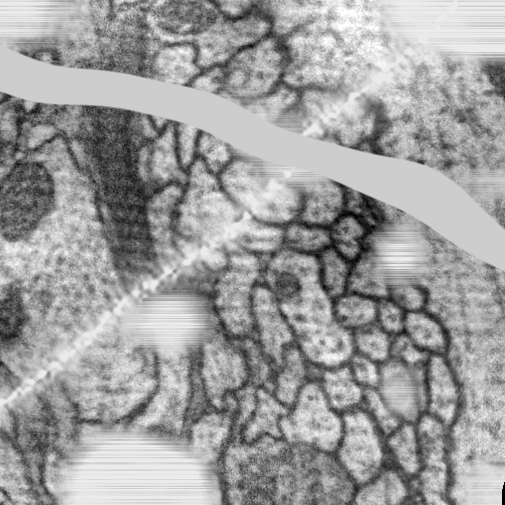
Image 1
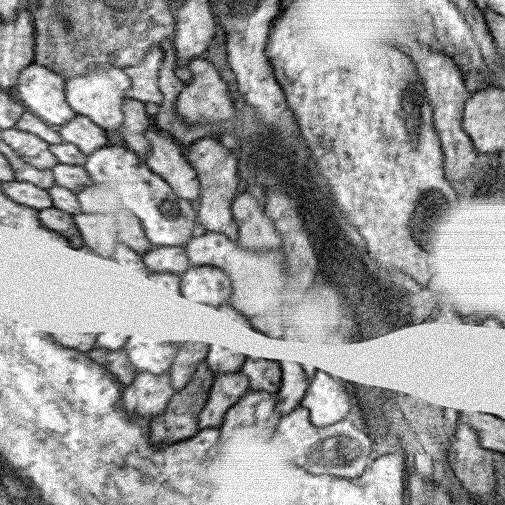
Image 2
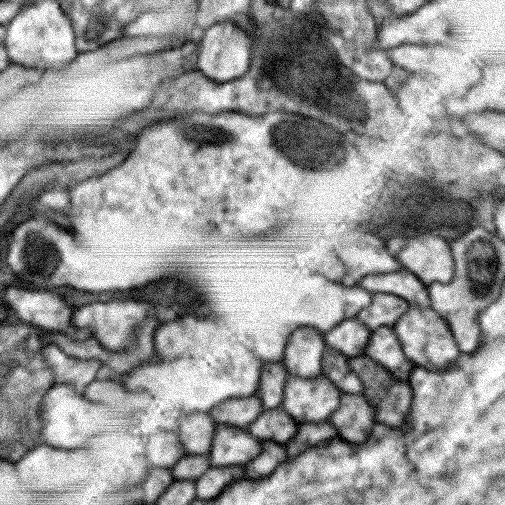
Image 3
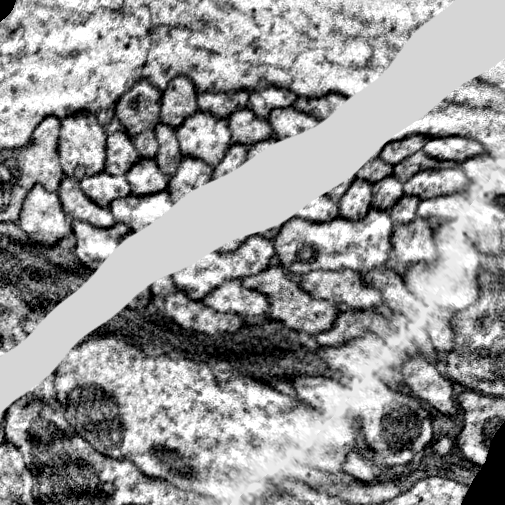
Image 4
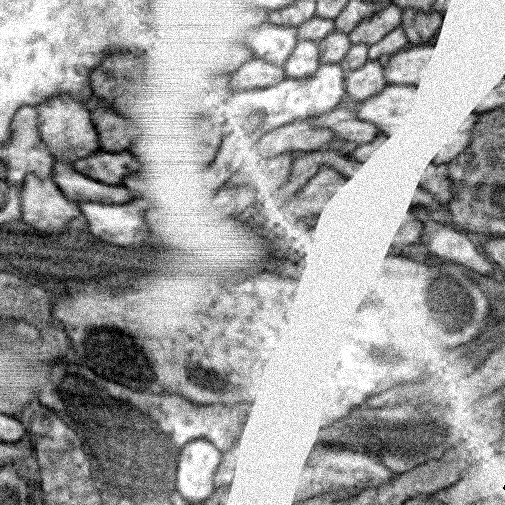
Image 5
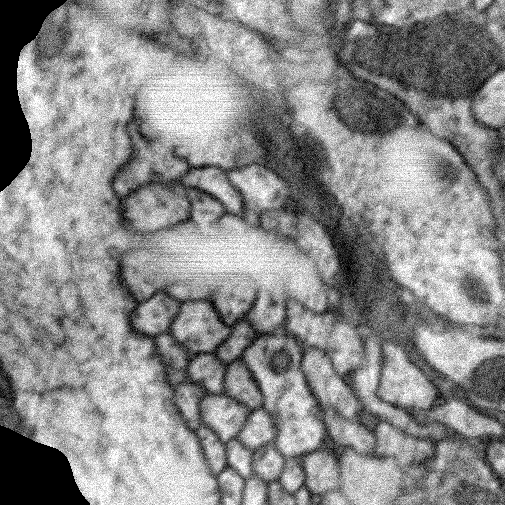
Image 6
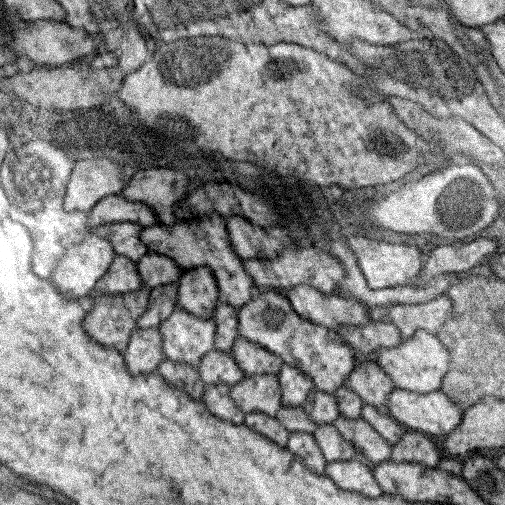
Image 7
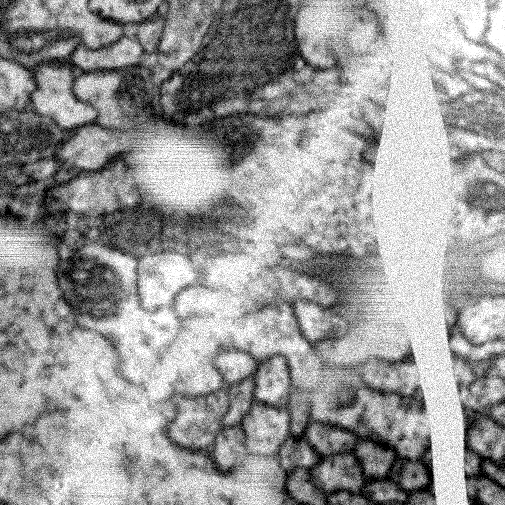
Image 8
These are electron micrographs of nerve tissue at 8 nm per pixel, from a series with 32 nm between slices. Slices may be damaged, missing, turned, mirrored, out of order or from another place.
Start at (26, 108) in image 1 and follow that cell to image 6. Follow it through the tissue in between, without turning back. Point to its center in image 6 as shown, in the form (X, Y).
(293, 53)

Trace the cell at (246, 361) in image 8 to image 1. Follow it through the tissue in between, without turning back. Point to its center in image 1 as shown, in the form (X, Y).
(241, 178)

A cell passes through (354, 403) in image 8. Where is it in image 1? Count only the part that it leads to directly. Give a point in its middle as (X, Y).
(295, 276)

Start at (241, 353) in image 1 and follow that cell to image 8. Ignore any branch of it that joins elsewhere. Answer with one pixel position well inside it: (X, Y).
(484, 319)

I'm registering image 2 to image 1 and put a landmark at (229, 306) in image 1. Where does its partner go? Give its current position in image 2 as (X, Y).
(219, 164)

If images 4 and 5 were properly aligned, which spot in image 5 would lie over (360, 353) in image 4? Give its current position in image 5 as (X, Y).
(315, 189)

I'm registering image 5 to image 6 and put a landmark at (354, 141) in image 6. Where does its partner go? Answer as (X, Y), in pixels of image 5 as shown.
(129, 324)

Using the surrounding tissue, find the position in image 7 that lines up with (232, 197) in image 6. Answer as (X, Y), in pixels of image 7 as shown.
(136, 212)

